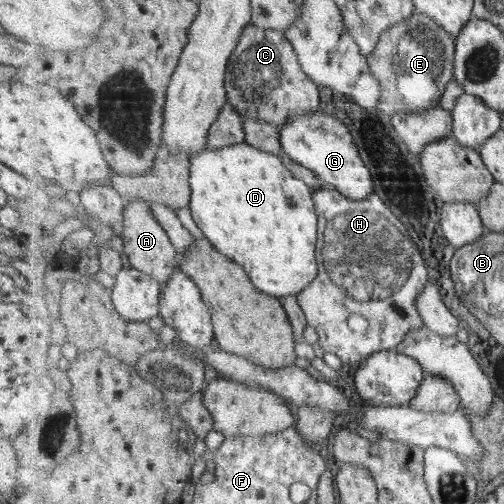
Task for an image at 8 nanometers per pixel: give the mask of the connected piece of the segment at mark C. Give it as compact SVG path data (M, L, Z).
M249 24L240 35L240 44L231 55L227 69L228 102L241 116L265 119L279 126L293 115L313 115L320 110L317 83L302 68L293 41L283 30Z

